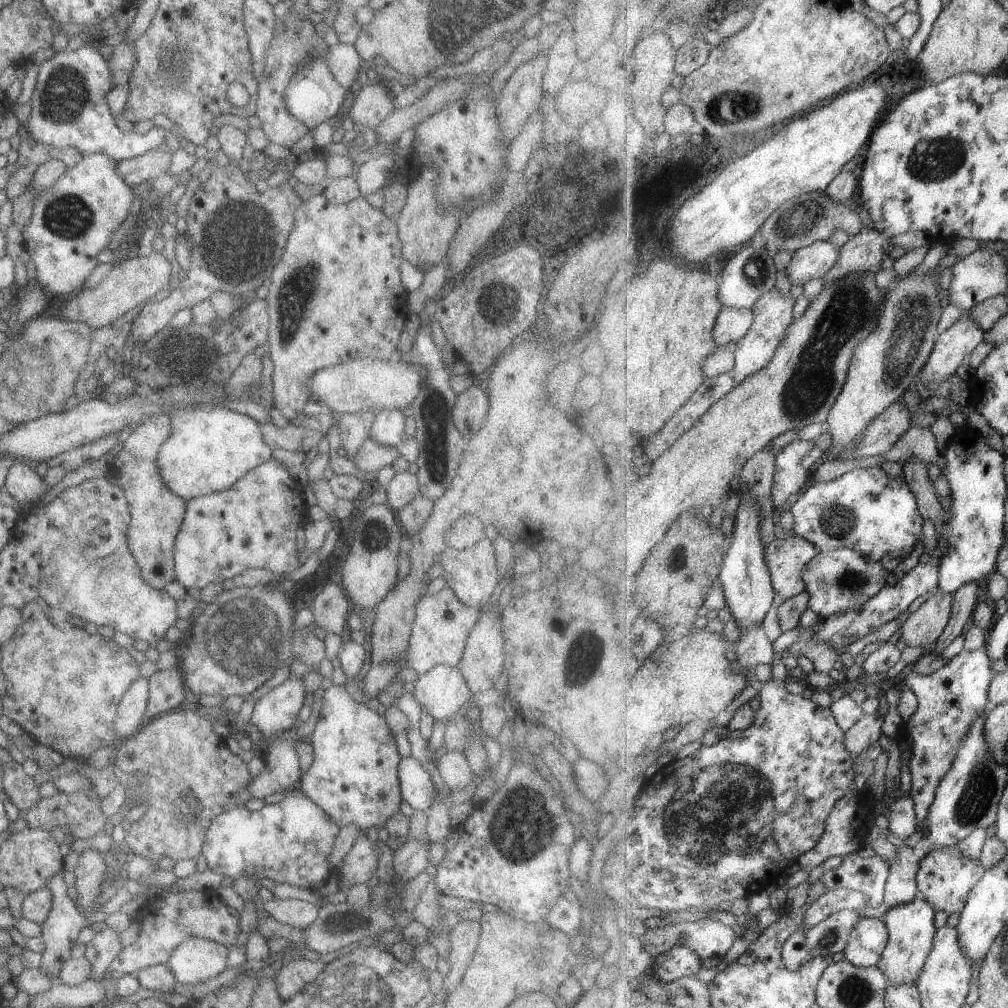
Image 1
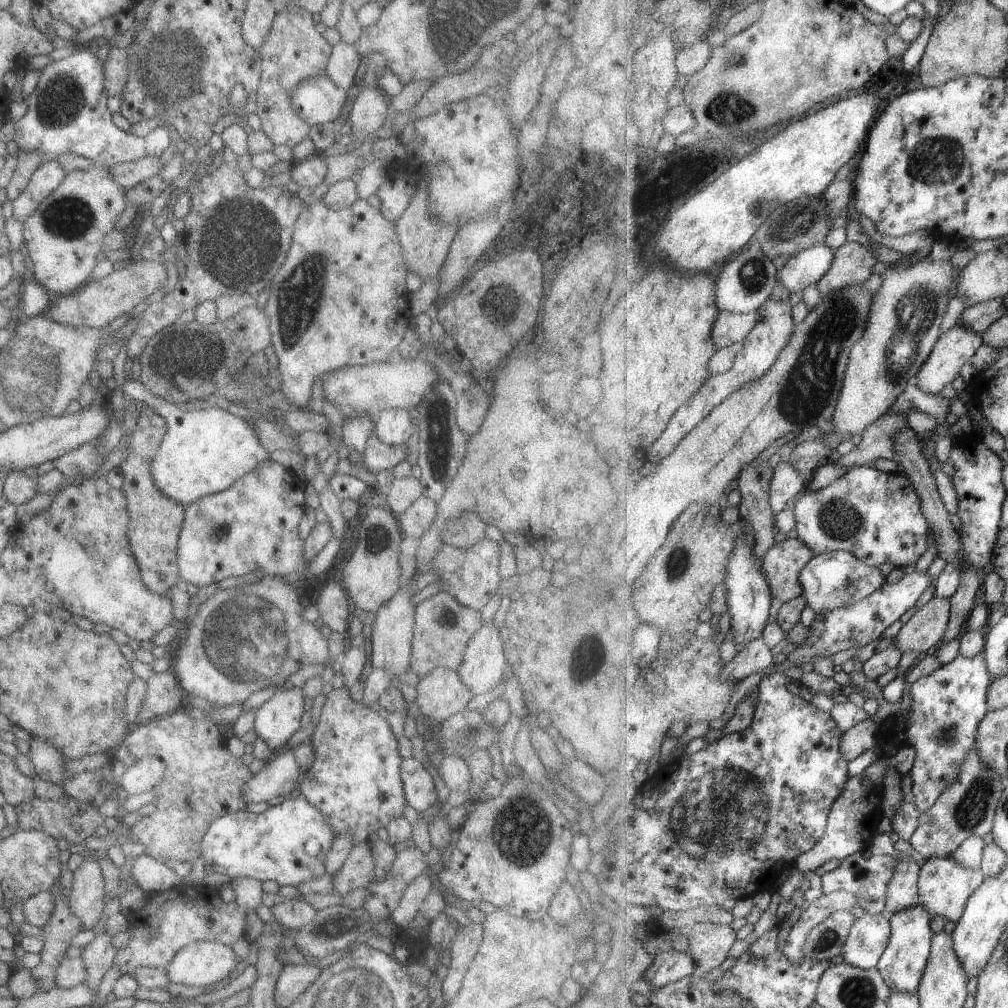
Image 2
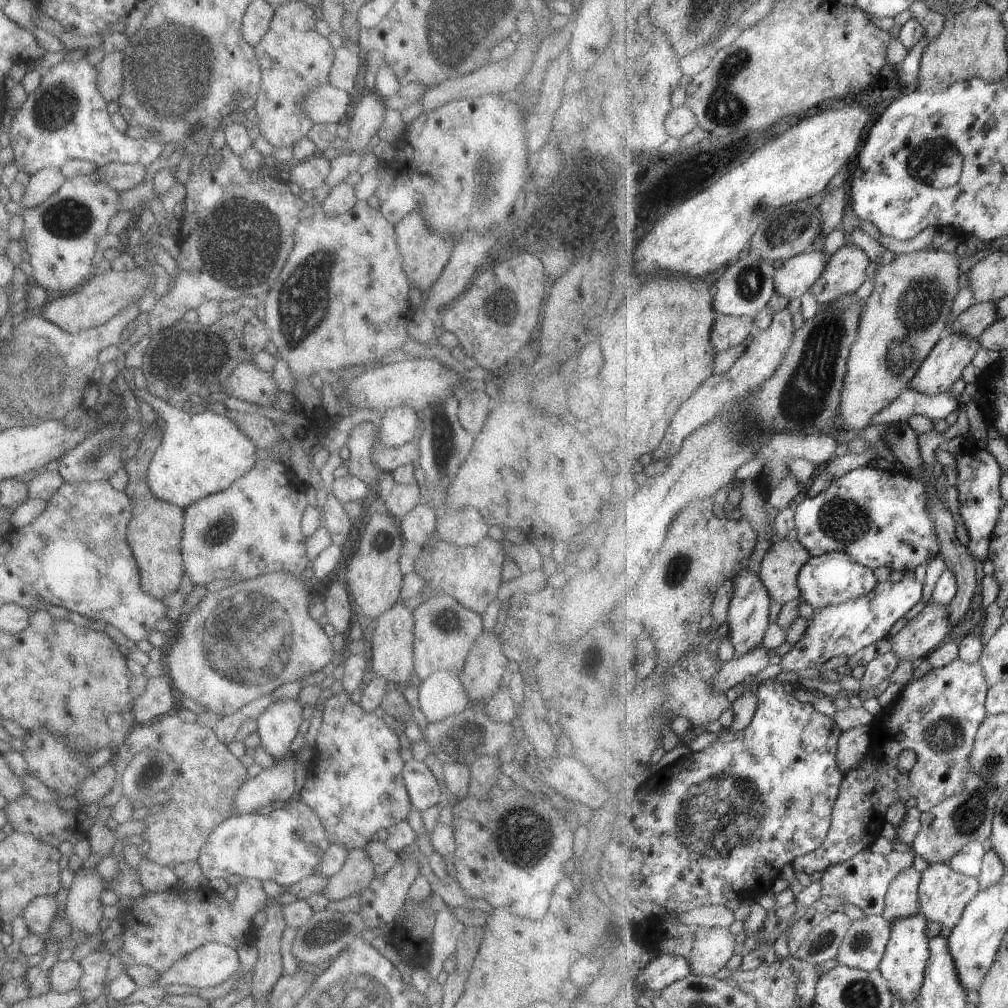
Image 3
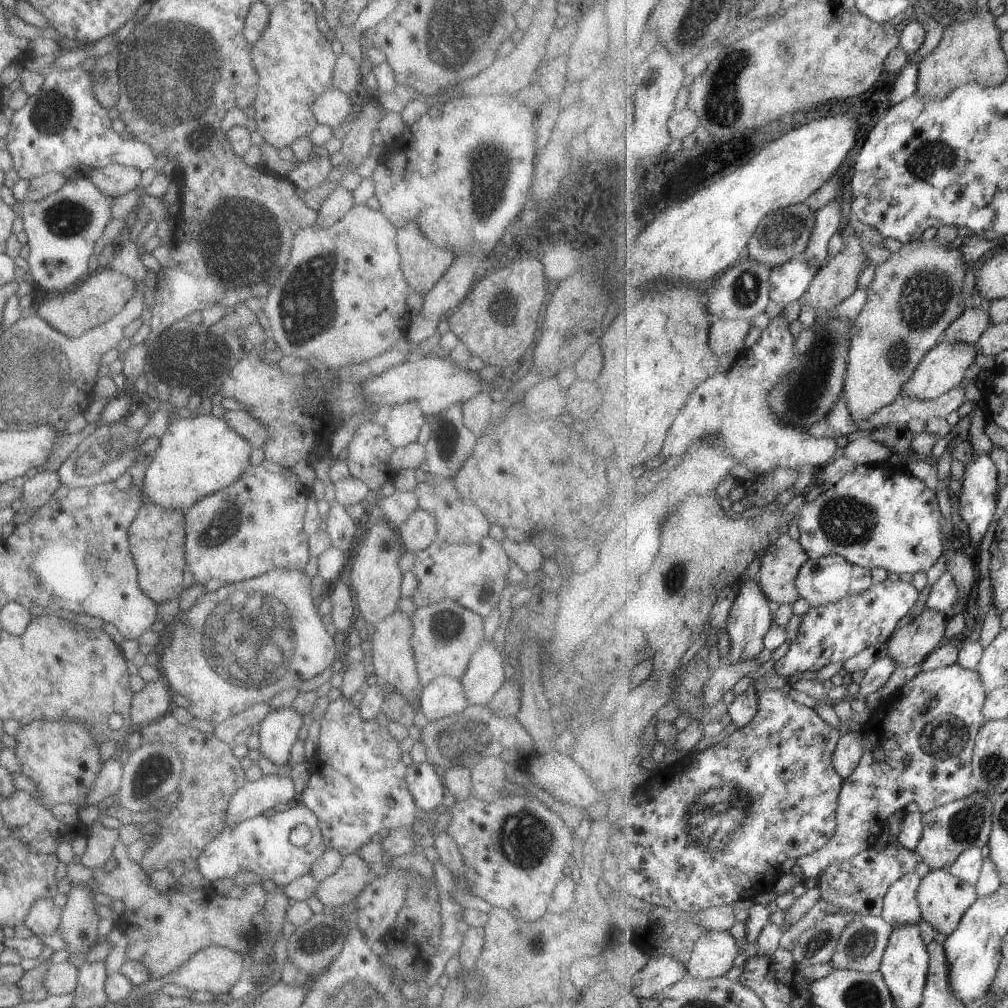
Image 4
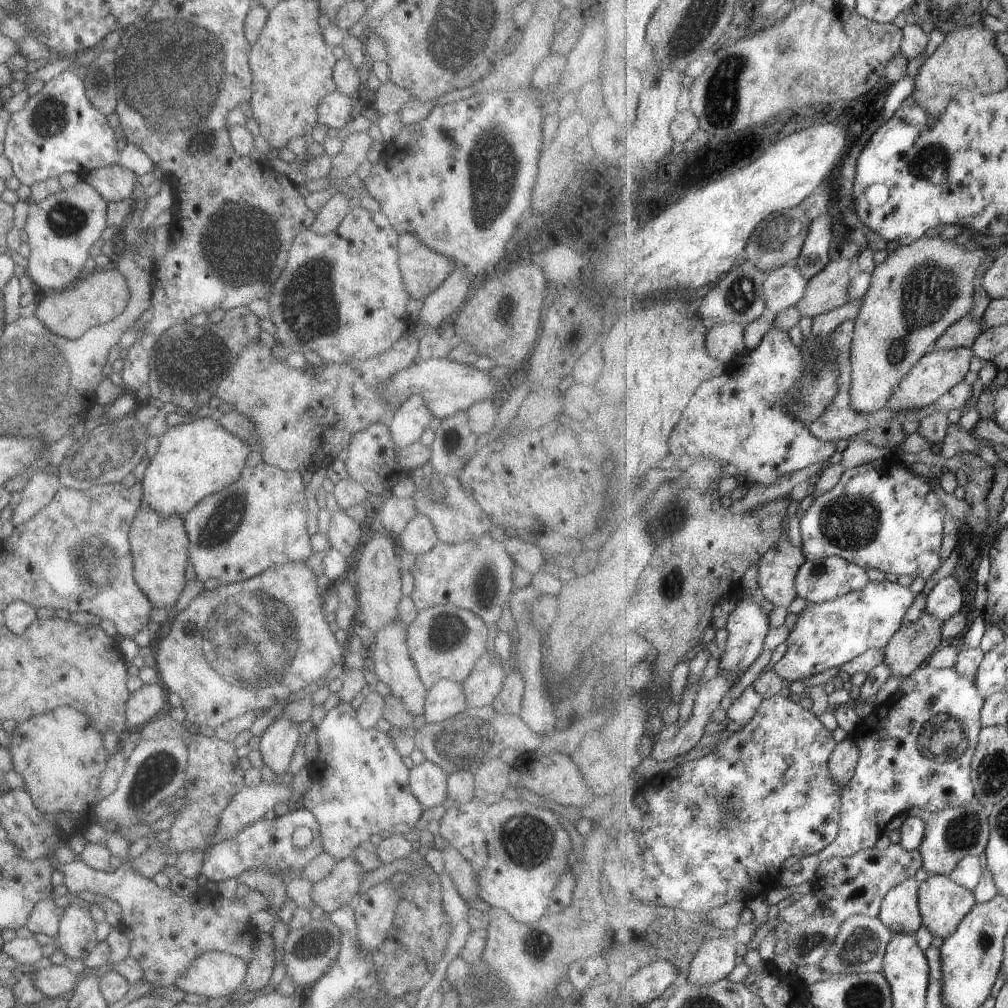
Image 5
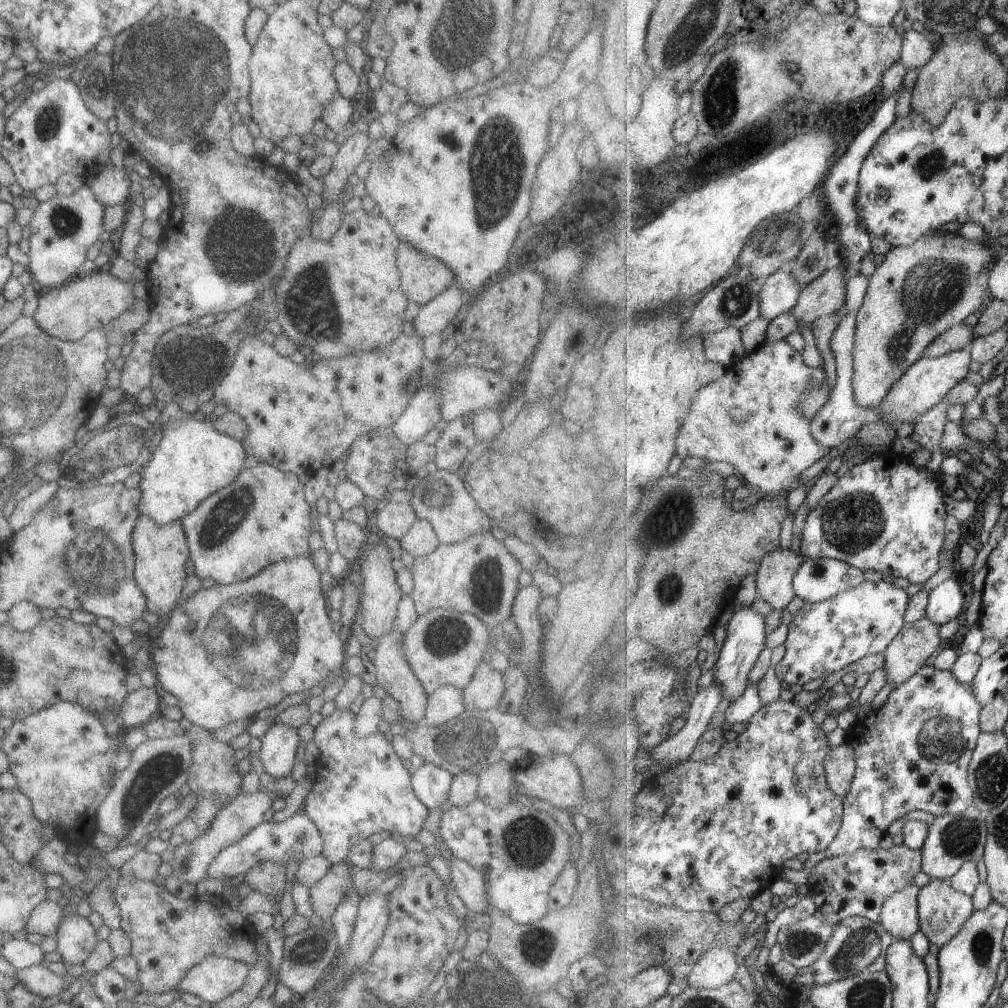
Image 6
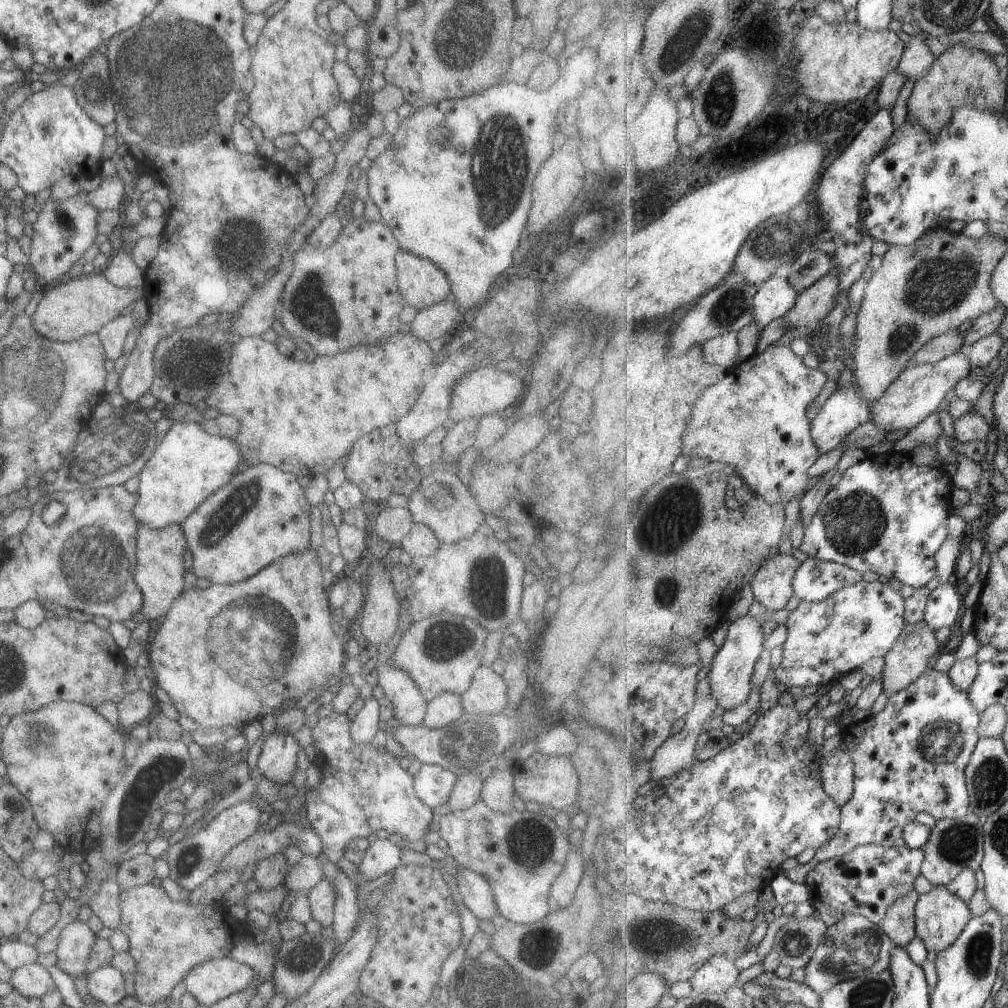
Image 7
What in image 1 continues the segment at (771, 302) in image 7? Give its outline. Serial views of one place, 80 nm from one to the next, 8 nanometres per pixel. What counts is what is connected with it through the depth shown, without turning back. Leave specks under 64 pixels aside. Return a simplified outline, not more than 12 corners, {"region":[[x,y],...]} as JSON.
{"region":[[817,241],[795,252],[791,285],[805,286],[836,266],[840,248]]}

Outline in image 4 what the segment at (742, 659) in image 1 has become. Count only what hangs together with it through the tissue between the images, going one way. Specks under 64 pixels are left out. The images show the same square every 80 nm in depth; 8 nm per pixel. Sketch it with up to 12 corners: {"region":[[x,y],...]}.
{"region":[[764,657],[713,672],[703,700],[707,706],[721,704],[749,672],[761,667]]}

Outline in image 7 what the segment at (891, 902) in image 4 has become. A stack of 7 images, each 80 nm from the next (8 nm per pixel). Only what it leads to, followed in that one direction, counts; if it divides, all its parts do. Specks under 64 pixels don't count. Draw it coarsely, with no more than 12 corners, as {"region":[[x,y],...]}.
{"region":[[913,889],[889,908],[882,927],[897,947],[916,936]]}

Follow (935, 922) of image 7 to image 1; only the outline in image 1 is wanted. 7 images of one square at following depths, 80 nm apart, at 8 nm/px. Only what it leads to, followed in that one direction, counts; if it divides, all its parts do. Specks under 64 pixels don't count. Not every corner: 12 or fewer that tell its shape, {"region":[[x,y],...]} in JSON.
{"region":[[959,848],[925,855],[919,895],[937,912],[961,914],[986,874]]}

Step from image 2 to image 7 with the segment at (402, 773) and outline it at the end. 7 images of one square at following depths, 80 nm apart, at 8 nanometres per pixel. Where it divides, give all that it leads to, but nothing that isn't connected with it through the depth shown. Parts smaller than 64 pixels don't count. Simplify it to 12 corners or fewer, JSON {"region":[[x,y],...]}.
{"region":[[422,764],[412,776],[415,796],[432,809],[444,804],[457,777]]}

